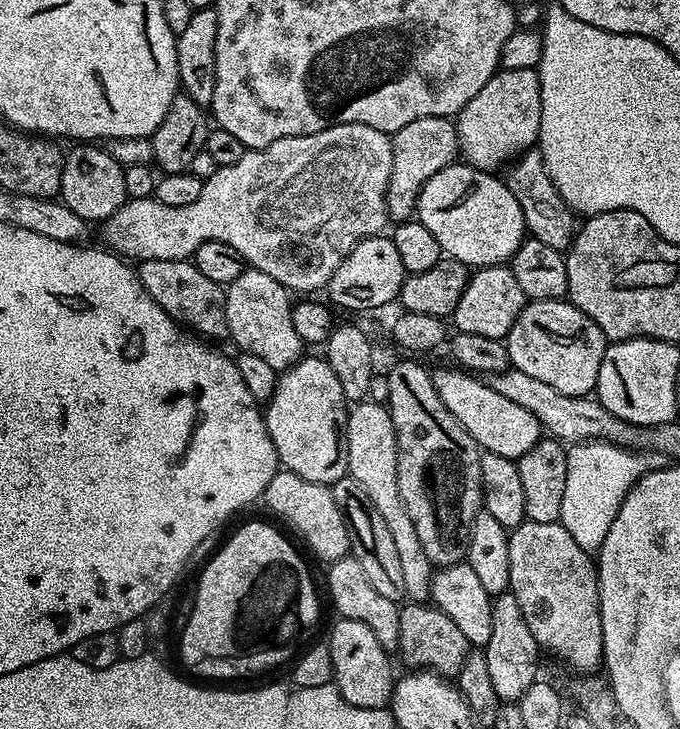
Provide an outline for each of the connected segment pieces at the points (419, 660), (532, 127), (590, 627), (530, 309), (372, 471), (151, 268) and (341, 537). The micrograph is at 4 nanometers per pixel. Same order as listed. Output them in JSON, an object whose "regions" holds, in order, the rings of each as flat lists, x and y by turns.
{"regions":[[[424,602,405,603,399,612,398,654,414,670,435,671,445,678,457,677,472,645,452,618,438,607]],[[537,69,497,71,457,113,456,120,464,124,464,132,459,134,460,143,468,140,468,144,525,144,527,149,531,149,539,139,541,126,541,94]],[[523,520,508,532,509,593,518,598,522,618,530,626,537,645,553,652,560,660,568,660,577,673,588,674,600,668,604,659,602,614,600,613,600,581,593,557,559,522]],[[567,299,528,300,506,337,511,367,554,386,562,394,588,396,595,393,598,366,609,341,599,326]],[[360,402,355,405,348,413,348,425,346,426,346,450,348,451,348,475,357,480,357,484,366,495,369,496,370,502,378,508,378,513,382,514,382,518,389,522,401,522,407,521,408,515,406,514,406,506,402,502,402,494,398,490,398,446,396,445,396,431,394,430,394,422,392,421,392,415,388,413,387,407,383,404,375,404,373,402]],[[191,259,141,260,138,264,138,275,140,285,148,291,150,298,154,298,154,302,158,302,158,306,162,306,162,310,166,310,171,320,213,341,225,339,228,336,225,285,206,278,206,274,202,274,202,270,198,270,198,266]],[[277,470,274,478,270,478,270,486,266,486,262,504,265,504,278,519,285,520,304,539,305,546,318,559,331,562,349,555,347,522,329,485,306,482,306,478,298,478,298,474]]]}

